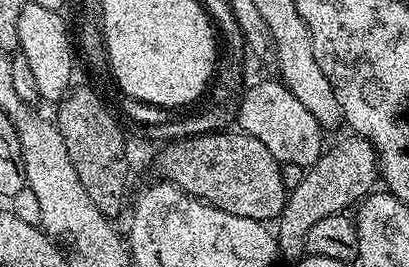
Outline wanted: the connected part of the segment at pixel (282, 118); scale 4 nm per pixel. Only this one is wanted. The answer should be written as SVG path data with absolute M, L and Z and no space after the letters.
M280 80L264 81L258 85L250 85L241 94L241 103L237 106L236 124L240 132L251 135L271 151L271 155L281 165L299 163L299 167L308 169L318 161L323 152L321 124L287 91Z

